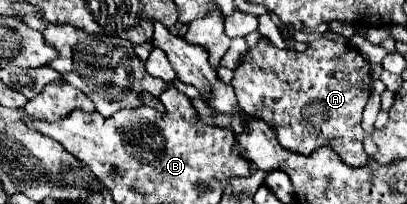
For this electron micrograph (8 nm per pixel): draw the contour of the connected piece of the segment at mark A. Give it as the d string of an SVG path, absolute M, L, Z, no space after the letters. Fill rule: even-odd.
M326 37L310 43L310 47L302 53L292 49L278 49L268 39L260 39L244 57L244 61L234 69L232 87L236 91L240 109L248 115L264 119L278 131L278 141L284 149L300 155L310 155L318 147L332 147L346 165L362 167L368 161L368 155L362 147L364 131L362 131L362 111L370 97L368 87L368 63L362 55L348 45L334 43Z

